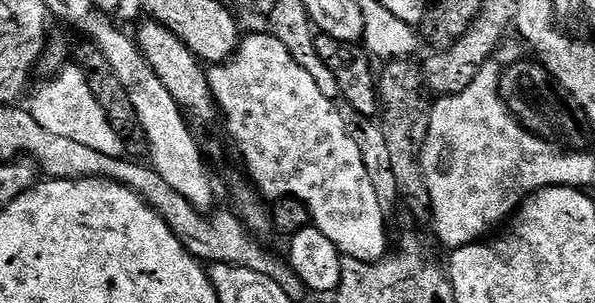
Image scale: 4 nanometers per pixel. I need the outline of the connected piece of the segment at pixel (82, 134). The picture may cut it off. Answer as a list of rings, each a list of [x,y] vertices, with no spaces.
[[[68,63],[53,77],[56,78],[54,78],[53,81],[46,82],[45,85],[33,95],[32,102],[27,102],[26,108],[28,112],[31,113],[32,118],[34,118],[40,126],[46,127],[46,131],[51,131],[54,135],[63,135],[66,139],[74,139],[74,143],[82,143],[85,147],[90,147],[94,151],[102,151],[102,155],[124,157],[126,153],[126,142],[114,131],[114,127],[110,123],[106,111],[102,111],[98,99],[94,99],[94,91],[90,91],[84,70],[75,63]]]

